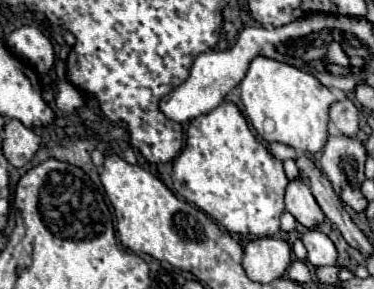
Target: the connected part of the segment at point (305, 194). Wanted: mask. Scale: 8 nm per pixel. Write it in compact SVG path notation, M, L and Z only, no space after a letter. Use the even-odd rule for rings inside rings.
M300 178L292 180L286 188L286 210L306 228L318 228L324 222L324 212L312 196L310 186Z

